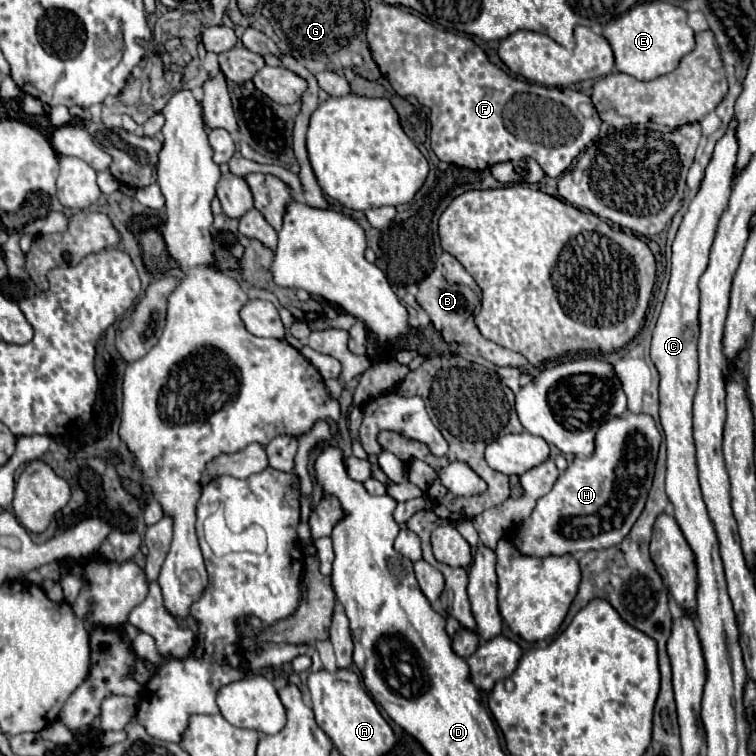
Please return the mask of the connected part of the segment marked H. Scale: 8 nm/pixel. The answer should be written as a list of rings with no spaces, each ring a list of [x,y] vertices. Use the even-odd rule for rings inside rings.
[[[628,411],[622,417],[612,417],[610,421],[606,421],[596,433],[596,449],[592,457],[572,461],[572,465],[558,477],[552,491],[538,499],[530,517],[516,527],[514,539],[510,541],[518,549],[518,553],[526,557],[548,557],[590,549],[608,549],[618,545],[630,533],[632,525],[644,509],[648,489],[652,487],[660,439],[662,435],[654,419],[646,413],[636,415]]]

